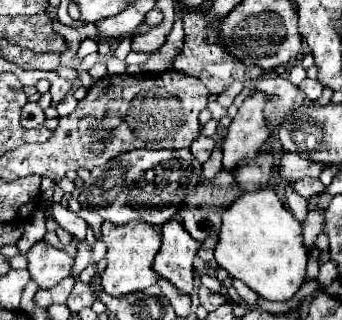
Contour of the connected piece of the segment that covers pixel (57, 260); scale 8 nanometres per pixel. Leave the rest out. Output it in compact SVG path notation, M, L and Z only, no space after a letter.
M38 240L28 252L28 270L32 280L40 288L56 286L62 278L66 278L72 272L74 258L60 248L50 246L46 240Z

